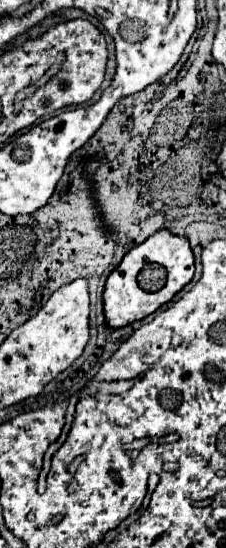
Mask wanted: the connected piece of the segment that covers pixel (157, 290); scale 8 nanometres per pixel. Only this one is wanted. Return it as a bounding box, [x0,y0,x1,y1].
[104,229,194,329]

